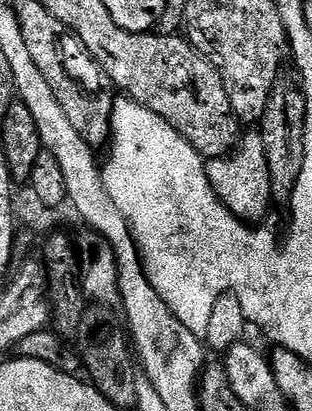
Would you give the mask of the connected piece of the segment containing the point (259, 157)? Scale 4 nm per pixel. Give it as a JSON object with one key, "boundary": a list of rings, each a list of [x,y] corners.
{"boundary":[[[255,129],[244,132],[235,148],[221,158],[205,161],[206,176],[218,199],[225,205],[235,218],[246,223],[257,223],[272,206],[271,178],[268,162],[265,158],[265,145],[262,134]]]}

